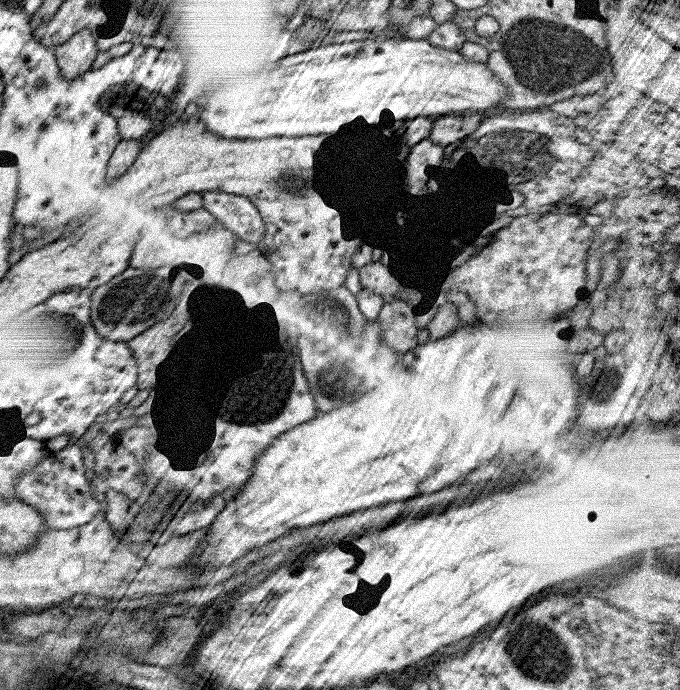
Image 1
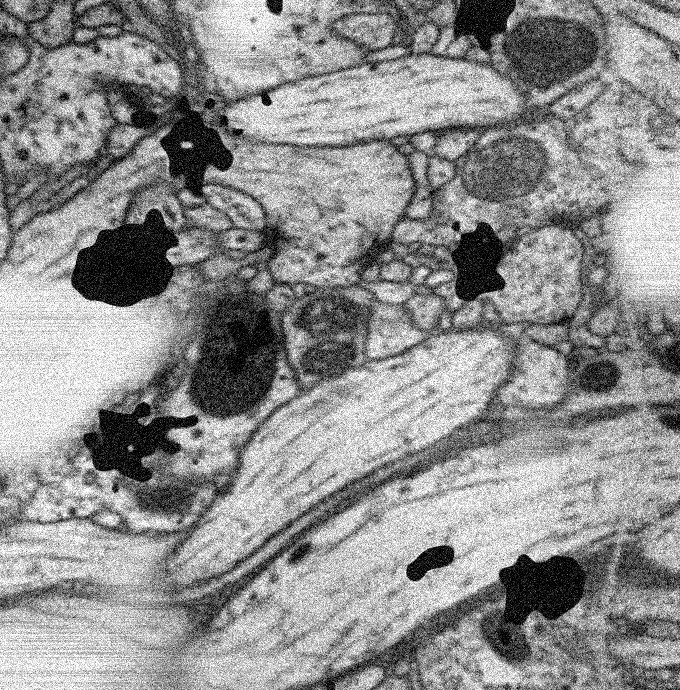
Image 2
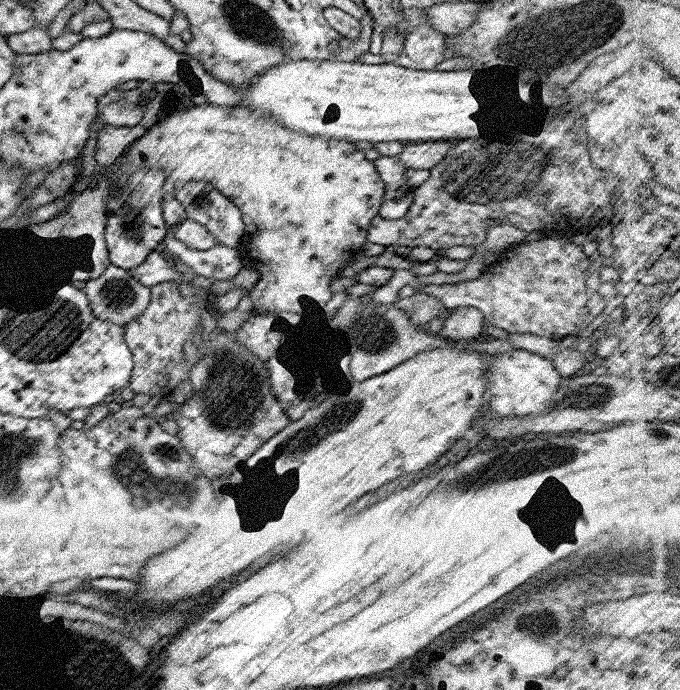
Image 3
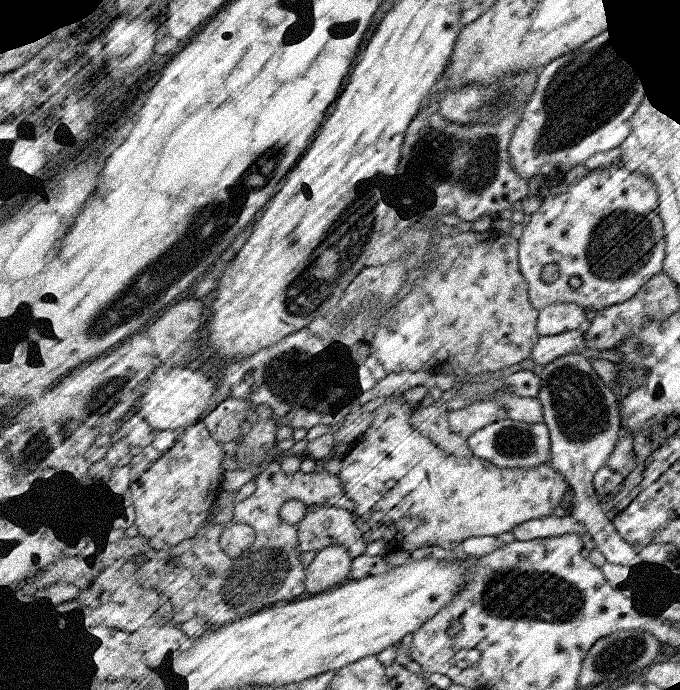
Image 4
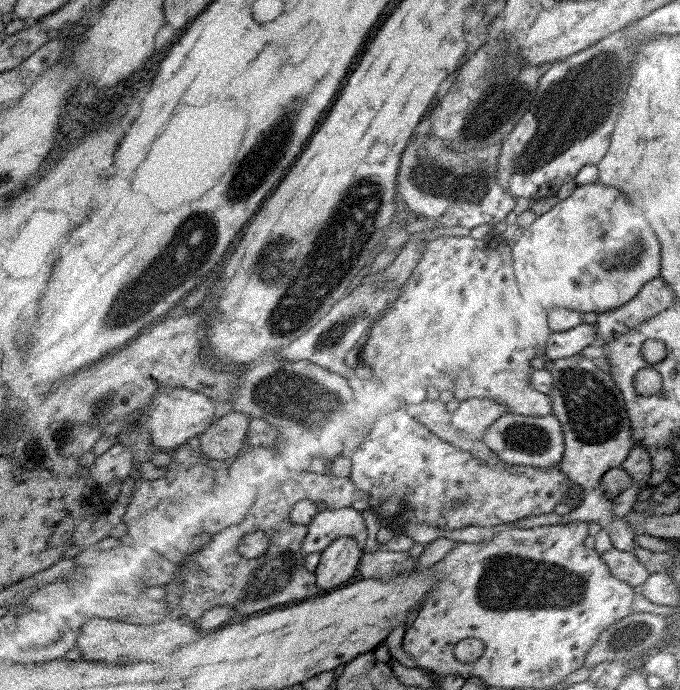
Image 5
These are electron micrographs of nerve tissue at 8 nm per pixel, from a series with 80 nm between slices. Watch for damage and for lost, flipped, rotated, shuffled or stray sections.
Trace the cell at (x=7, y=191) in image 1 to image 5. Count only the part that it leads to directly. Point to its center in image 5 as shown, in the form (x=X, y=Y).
(x=656, y=155)

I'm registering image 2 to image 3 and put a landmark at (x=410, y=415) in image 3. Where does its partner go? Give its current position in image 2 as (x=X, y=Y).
(x=416, y=398)

